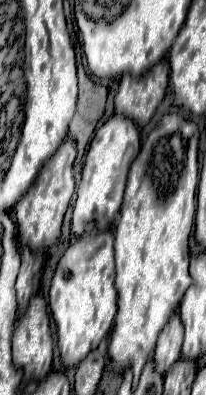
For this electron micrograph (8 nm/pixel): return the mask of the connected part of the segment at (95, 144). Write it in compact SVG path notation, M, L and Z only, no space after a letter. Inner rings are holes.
M112 115L102 127L96 129L90 149L86 153L82 181L76 191L74 217L72 217L74 235L82 235L84 227L92 221L96 221L100 229L108 229L112 225L122 203L130 163L136 159L138 151L140 151L140 133L132 119L122 117L122 115Z

